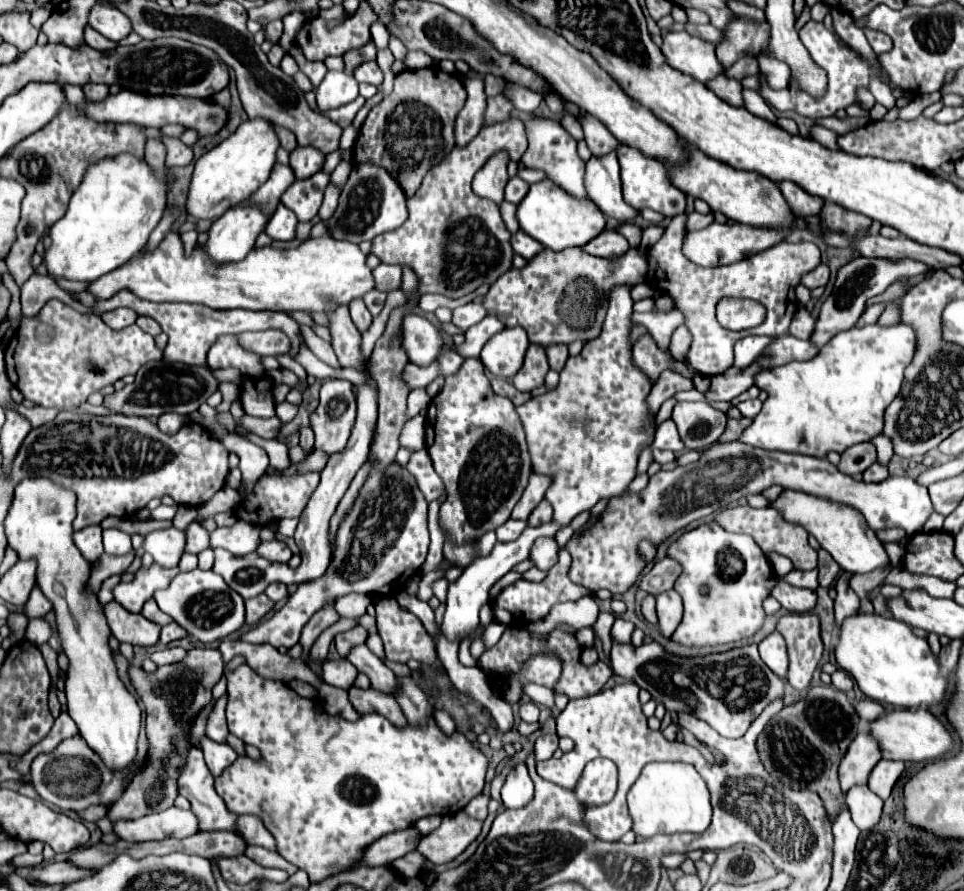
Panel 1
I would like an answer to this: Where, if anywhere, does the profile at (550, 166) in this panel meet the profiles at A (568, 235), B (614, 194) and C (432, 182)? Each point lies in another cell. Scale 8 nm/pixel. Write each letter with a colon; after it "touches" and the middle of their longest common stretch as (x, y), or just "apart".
A: touches (565, 190)
B: touches (583, 180)
C: touches (527, 145)

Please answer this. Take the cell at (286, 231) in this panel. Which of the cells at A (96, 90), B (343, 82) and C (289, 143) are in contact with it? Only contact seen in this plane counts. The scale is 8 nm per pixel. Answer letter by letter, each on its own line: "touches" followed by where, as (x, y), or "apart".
A: apart
B: apart
C: apart

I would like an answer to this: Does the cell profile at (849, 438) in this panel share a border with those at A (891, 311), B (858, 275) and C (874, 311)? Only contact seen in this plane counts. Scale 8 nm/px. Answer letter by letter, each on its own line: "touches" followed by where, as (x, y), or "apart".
A: touches (886, 326)
B: touches (836, 334)
C: touches (865, 325)

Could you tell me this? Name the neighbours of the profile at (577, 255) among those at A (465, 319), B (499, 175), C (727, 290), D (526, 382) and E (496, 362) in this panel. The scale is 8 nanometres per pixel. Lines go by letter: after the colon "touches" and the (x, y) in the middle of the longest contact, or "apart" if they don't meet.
A: touches (484, 308)
B: apart
C: touches (646, 267)
D: touches (538, 344)
E: touches (522, 328)

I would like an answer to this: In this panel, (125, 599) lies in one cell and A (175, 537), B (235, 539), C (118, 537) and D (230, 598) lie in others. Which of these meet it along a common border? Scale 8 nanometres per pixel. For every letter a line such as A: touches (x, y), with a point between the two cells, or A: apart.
A: touches (165, 566)
B: apart
C: apart
D: touches (164, 587)

